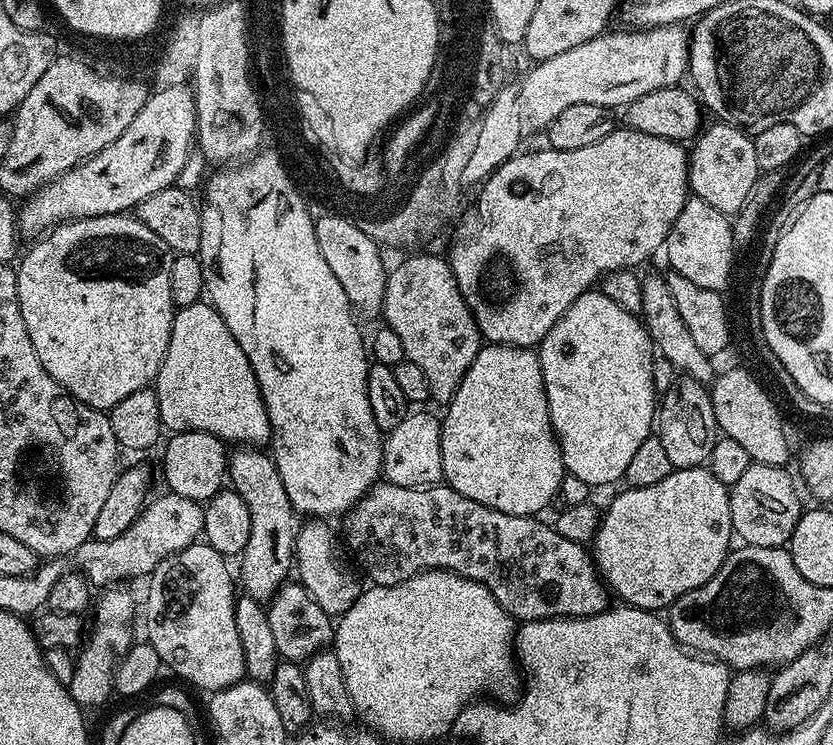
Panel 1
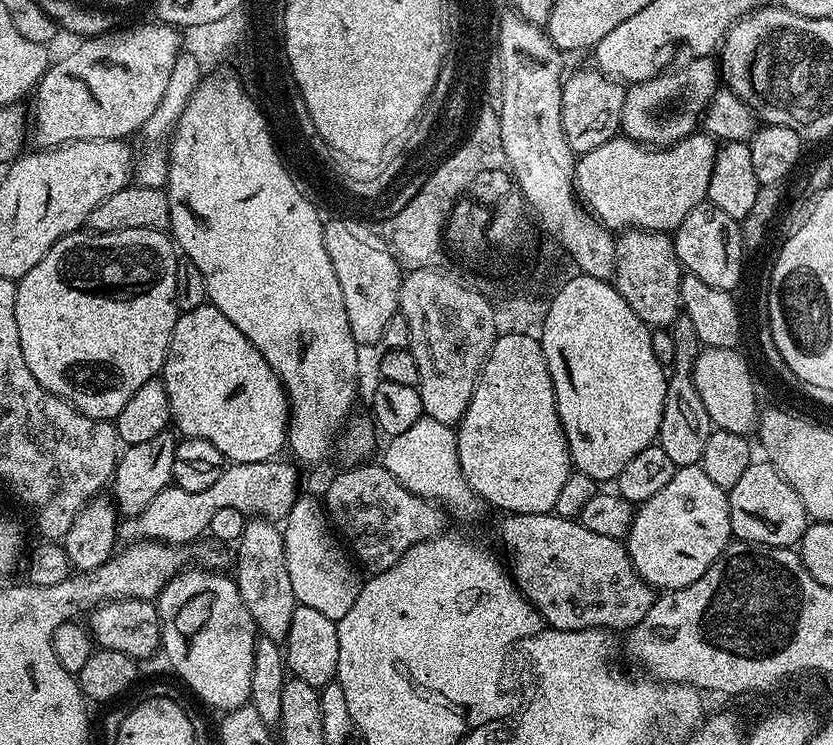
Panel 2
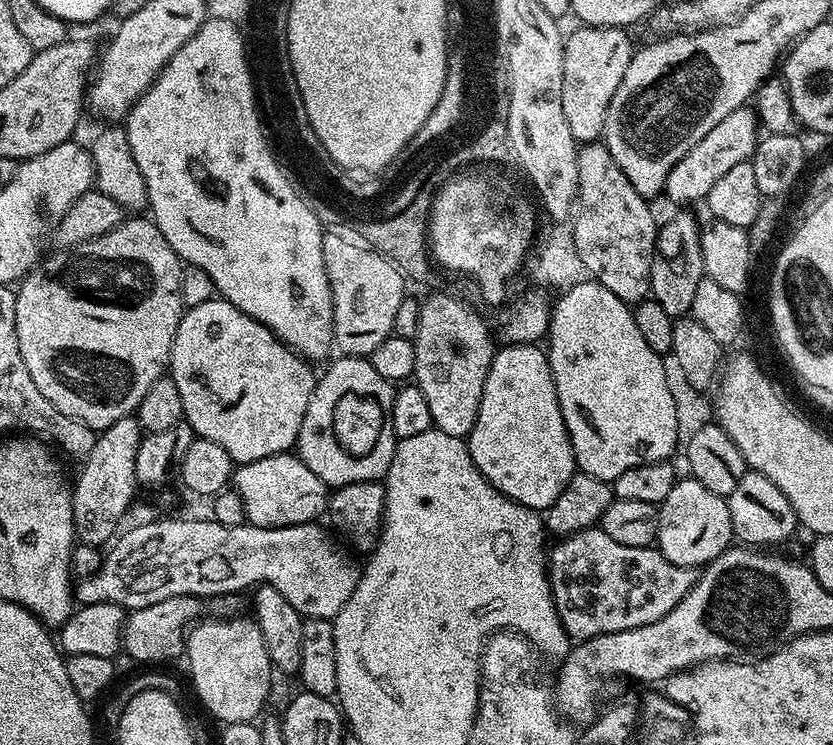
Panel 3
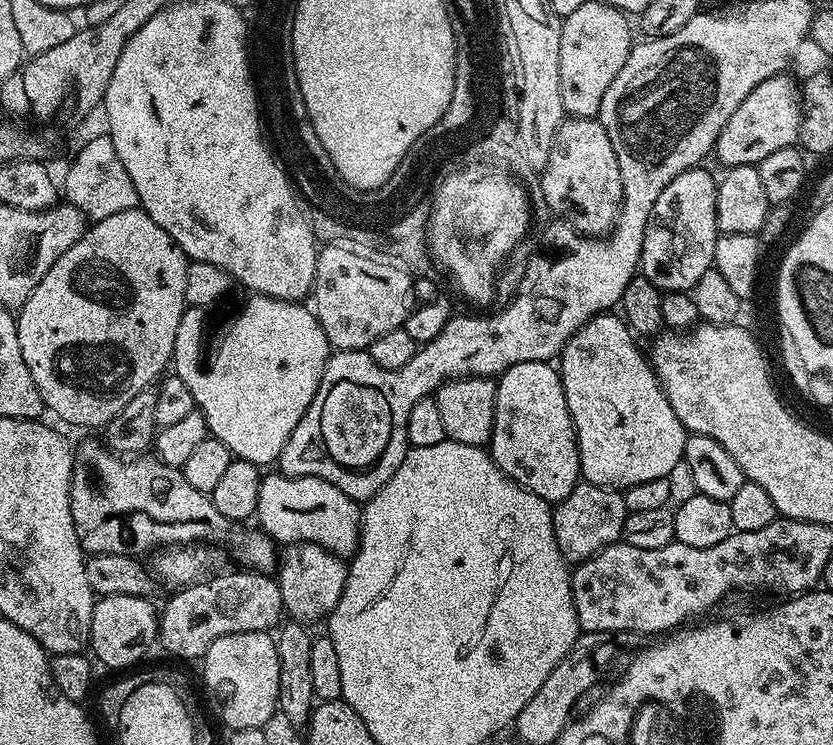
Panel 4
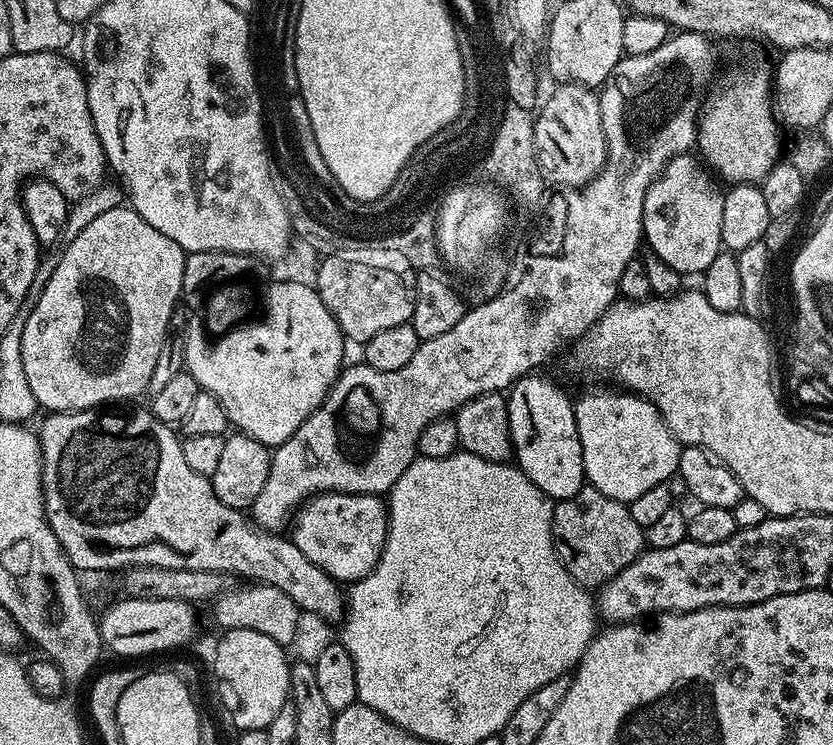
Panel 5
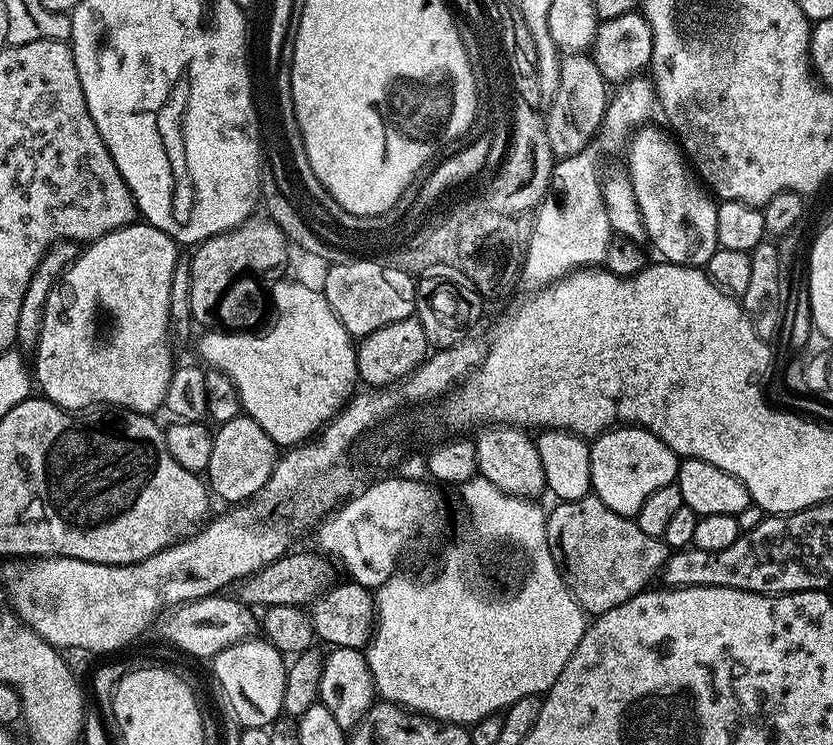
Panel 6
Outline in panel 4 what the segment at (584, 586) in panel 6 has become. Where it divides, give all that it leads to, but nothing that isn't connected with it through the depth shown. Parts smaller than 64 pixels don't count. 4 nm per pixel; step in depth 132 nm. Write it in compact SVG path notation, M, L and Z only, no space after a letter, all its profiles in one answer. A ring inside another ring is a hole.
M576 484L574 490L570 490L570 494L559 500L552 510L552 525L558 550L572 566L591 556L597 556L603 548L617 543L623 537L628 513L623 491L603 488L601 484Z

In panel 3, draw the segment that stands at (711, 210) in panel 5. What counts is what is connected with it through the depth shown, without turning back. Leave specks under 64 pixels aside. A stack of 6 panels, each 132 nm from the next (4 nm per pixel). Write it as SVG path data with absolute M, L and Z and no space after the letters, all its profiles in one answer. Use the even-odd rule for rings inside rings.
M680 210L677 216L659 225L656 233L656 253L650 270L650 296L674 318L684 318L692 311L694 290L698 290L698 282L705 279L702 262L701 225L691 216L691 211Z

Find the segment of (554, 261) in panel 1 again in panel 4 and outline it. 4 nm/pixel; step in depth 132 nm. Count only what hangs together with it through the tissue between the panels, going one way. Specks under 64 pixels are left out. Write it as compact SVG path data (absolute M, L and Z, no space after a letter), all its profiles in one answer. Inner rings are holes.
M788 74L771 76L746 98L742 98L742 106L730 114L730 122L722 126L722 130L716 139L714 156L724 163L725 169L730 169L736 164L755 164L759 165L774 150L793 147L800 139L800 118L802 115L802 88L799 83L788 77Z

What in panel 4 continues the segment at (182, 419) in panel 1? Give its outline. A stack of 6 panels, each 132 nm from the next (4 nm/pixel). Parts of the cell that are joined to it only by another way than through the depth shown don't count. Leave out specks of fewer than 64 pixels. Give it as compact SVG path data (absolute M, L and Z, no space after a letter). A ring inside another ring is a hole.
M252 294L247 298L249 300L245 302L244 309L233 320L226 321L217 330L216 336L208 336L208 328L204 325L205 309L185 307L182 314L182 322L178 322L178 334L174 338L174 350L172 351L174 372L175 375L182 378L182 382L186 382L186 387L190 389L190 394L194 394L194 402L198 411L206 418L206 426L209 433L218 442L225 444L231 450L235 459L245 460L257 466L265 466L264 464L275 465L279 461L280 451L286 446L290 434L294 434L294 426L298 426L298 422L302 422L302 414L306 414L310 402L314 402L314 394L322 382L324 367L330 355L330 345L326 334L322 330L322 326L318 322L315 311L311 307L303 308L305 306L303 303L295 300L279 300L273 296Z

